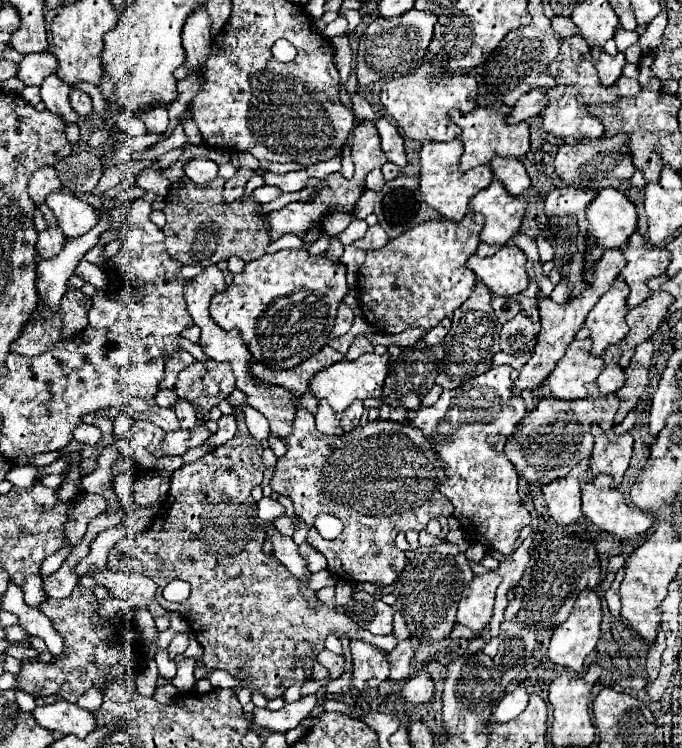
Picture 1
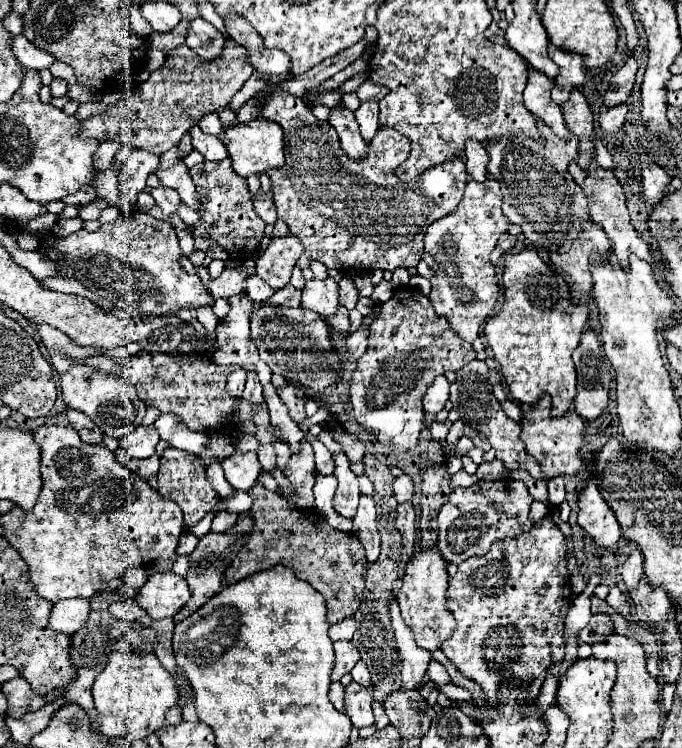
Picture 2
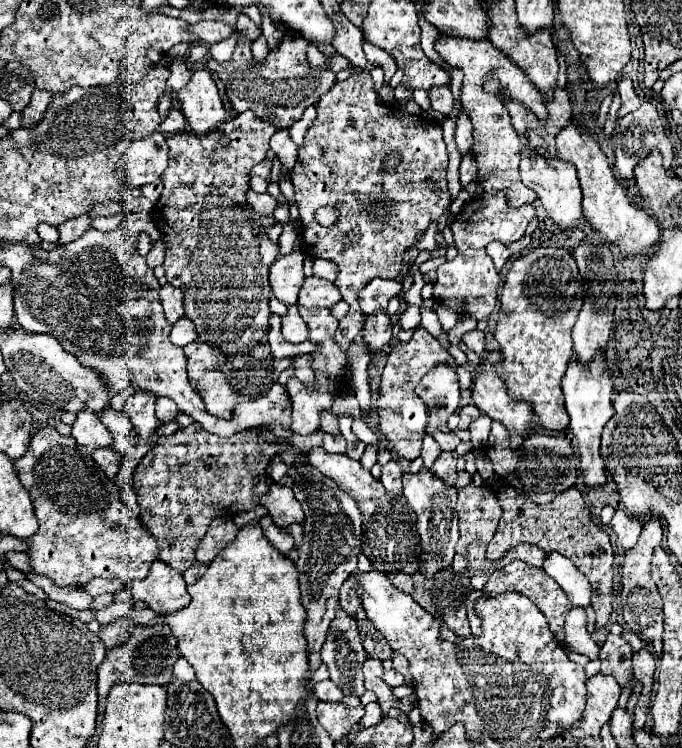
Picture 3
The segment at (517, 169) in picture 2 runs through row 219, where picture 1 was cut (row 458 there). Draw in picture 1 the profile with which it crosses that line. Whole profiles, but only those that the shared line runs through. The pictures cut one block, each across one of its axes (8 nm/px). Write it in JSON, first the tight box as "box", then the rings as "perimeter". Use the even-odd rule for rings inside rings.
{"box":[504,394,620,486],"perimeter":[[[594,394],[584,400],[542,398],[520,422],[518,434],[506,442],[504,454],[516,466],[528,486],[544,486],[556,478],[564,478],[580,460],[586,460],[592,454],[594,436],[590,436],[588,426],[598,424],[602,430],[610,430],[614,426],[618,402],[620,400],[616,394]]]}

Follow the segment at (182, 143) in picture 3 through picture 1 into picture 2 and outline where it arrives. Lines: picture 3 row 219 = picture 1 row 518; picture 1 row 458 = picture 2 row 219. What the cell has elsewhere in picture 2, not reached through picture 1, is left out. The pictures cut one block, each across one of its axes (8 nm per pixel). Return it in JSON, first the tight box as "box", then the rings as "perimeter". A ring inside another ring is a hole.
{"box":[190,158,264,260],"perimeter":[[[230,158],[222,162],[202,162],[190,168],[190,176],[196,184],[196,192],[200,196],[200,222],[190,226],[190,234],[194,238],[194,250],[208,252],[210,246],[218,244],[230,256],[230,260],[246,260],[252,258],[264,238],[264,220],[252,208],[252,198],[248,192],[246,178],[240,178],[232,170]]]}

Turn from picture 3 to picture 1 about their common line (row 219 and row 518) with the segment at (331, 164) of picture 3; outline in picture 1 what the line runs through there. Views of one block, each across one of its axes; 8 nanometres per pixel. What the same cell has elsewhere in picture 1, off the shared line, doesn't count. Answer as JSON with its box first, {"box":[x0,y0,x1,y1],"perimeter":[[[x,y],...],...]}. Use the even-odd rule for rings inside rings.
{"box":[270,410,454,586],"perimeter":[[[298,410],[298,412],[296,412],[296,418],[294,418],[294,430],[292,430],[292,434],[290,434],[284,442],[286,442],[288,452],[286,452],[282,458],[278,458],[276,468],[274,468],[274,478],[272,478],[270,486],[272,486],[274,492],[278,492],[278,494],[282,494],[282,496],[288,496],[288,498],[292,500],[296,516],[310,526],[308,536],[306,536],[306,542],[326,556],[326,560],[328,560],[328,570],[330,570],[332,574],[336,574],[340,580],[346,580],[346,582],[374,582],[374,584],[382,584],[382,586],[394,584],[396,578],[398,578],[398,574],[404,570],[404,566],[406,566],[406,562],[408,562],[408,558],[404,556],[404,552],[394,546],[396,534],[398,534],[398,532],[408,532],[408,530],[422,532],[430,520],[440,518],[440,516],[452,516],[452,514],[454,514],[452,502],[450,502],[446,496],[442,496],[440,490],[438,490],[440,484],[444,482],[446,466],[440,462],[438,454],[436,454],[434,448],[432,448],[432,442],[424,436],[424,432],[420,432],[420,428],[412,428],[412,426],[406,426],[406,424],[402,424],[402,422],[400,422],[400,424],[392,424],[392,422],[386,422],[386,420],[376,420],[376,422],[368,422],[366,426],[358,426],[358,428],[354,428],[352,432],[348,432],[348,434],[344,434],[344,436],[328,436],[328,434],[322,434],[322,432],[316,430],[314,414],[310,414],[308,410]],[[318,514],[330,514],[330,516],[336,516],[336,518],[342,520],[344,530],[342,530],[342,534],[340,534],[336,540],[324,540],[324,538],[318,534],[318,530],[314,528],[314,520],[316,520]]]}

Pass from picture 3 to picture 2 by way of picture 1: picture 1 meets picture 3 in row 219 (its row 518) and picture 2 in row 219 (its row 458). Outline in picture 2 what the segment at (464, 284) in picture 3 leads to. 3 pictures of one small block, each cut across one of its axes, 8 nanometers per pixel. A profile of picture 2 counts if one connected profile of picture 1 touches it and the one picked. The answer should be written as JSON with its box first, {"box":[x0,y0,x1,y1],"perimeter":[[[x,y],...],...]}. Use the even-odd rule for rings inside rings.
{"box":[422,180,508,342],"perimeter":[[[470,180],[456,212],[436,220],[432,226],[428,226],[424,236],[422,260],[436,274],[434,278],[430,278],[430,302],[436,310],[436,316],[446,318],[450,328],[466,342],[478,338],[480,326],[492,314],[498,302],[500,288],[496,282],[494,266],[490,262],[490,252],[494,250],[498,236],[508,230],[508,218],[504,218],[500,206],[502,194],[496,180]]]}

